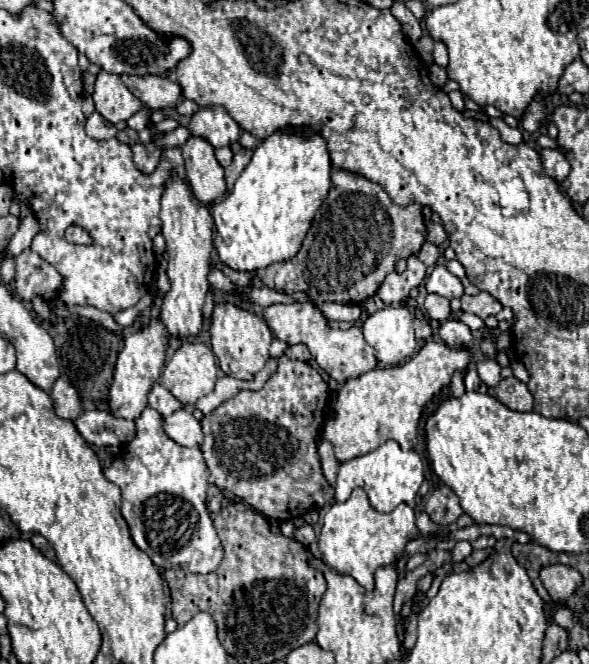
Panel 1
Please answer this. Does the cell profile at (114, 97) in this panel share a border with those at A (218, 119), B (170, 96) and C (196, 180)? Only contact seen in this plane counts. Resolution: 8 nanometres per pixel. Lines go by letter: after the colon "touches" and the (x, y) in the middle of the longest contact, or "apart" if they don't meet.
A: apart
B: touches (131, 91)
C: apart

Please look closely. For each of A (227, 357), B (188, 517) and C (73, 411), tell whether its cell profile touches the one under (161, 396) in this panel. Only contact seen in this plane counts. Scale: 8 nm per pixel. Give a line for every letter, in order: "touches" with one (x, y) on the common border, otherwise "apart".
A: apart
B: touches (154, 409)
C: apart

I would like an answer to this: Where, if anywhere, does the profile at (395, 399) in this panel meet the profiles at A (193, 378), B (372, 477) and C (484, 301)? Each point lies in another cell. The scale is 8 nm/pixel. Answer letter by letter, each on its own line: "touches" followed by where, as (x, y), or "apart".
A: apart
B: touches (377, 447)
C: apart

